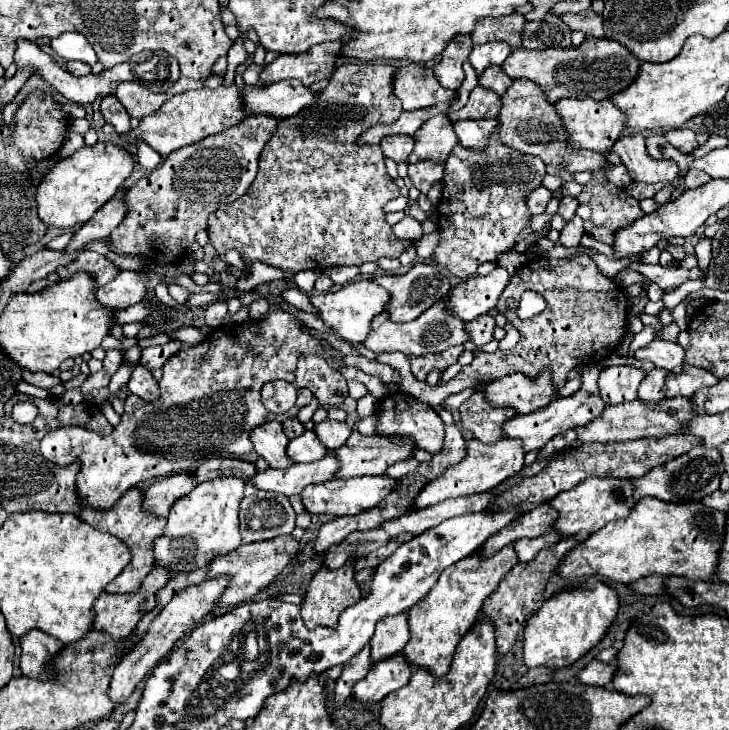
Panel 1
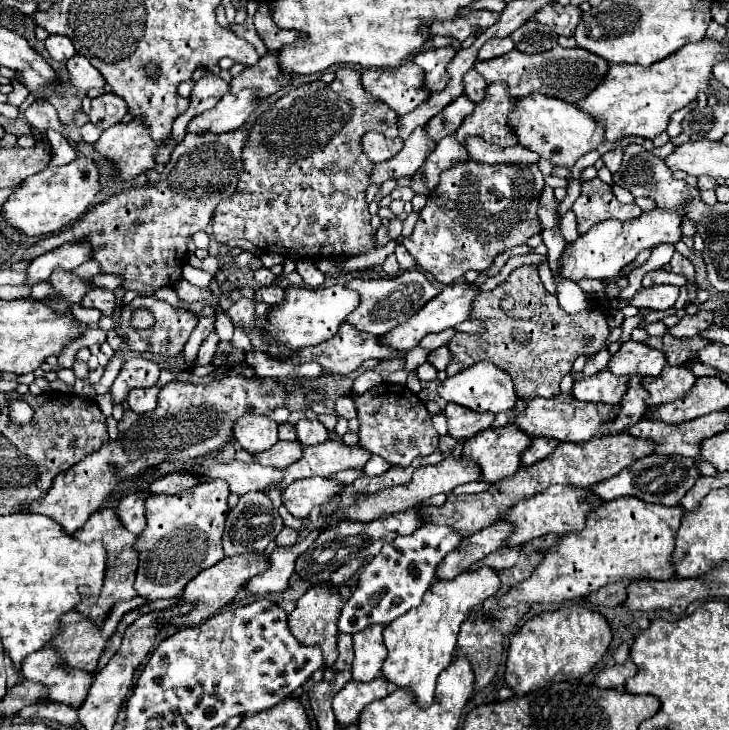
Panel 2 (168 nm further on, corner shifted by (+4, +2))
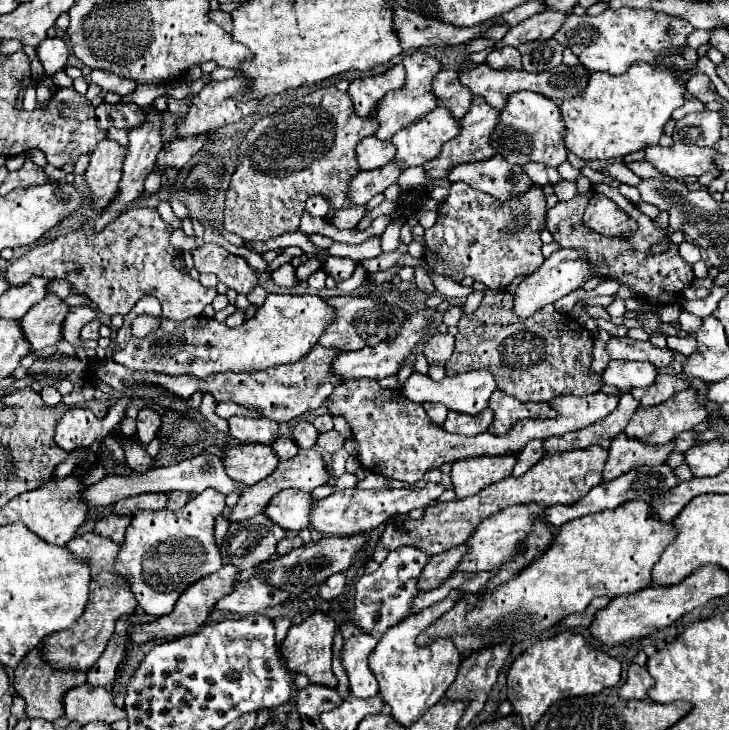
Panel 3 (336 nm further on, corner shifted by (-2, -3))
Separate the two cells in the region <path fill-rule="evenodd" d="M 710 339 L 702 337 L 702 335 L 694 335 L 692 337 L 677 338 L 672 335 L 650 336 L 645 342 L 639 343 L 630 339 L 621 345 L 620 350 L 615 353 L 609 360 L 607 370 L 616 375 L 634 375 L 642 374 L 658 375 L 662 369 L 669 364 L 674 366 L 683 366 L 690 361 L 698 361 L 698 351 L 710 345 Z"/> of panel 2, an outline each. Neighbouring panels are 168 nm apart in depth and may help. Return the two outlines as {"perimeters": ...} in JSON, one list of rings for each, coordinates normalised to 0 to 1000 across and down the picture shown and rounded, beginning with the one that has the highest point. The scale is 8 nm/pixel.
{"perimeters":[[[[922,459],[892,460],[885,471],[898,475],[909,485],[915,486],[915,499],[925,501],[937,501],[947,495],[957,495],[957,481],[974,473],[974,464],[963,459],[949,462],[929,463]]],[[[864,464],[835,493],[833,507],[845,514],[881,512],[903,514],[915,500],[915,486],[909,481]]]]}

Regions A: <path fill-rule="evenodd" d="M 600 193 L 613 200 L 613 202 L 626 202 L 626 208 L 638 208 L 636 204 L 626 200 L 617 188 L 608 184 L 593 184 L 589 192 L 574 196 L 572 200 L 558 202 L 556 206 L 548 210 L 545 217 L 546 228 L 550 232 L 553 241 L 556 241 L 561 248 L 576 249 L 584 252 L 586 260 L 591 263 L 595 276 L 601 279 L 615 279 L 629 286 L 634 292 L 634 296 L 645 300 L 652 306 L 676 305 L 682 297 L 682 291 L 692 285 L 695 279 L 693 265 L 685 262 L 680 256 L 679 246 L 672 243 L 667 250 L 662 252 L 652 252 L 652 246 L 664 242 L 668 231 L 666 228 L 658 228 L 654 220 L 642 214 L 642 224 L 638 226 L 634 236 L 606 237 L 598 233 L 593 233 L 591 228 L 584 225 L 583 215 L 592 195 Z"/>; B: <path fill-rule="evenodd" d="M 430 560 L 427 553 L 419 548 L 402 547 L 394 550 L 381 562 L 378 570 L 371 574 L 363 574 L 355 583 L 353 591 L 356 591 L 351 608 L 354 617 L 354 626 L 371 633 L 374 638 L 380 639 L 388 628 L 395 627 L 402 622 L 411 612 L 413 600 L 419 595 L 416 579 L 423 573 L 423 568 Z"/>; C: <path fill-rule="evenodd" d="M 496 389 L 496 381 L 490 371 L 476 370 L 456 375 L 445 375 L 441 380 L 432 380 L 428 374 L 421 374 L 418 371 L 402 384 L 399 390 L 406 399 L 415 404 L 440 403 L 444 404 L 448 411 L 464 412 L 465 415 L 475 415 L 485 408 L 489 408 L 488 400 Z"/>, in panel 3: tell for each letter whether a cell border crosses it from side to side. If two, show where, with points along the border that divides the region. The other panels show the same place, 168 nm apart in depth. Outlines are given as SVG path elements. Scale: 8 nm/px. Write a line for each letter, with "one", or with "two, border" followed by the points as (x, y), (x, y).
A: one
B: one
C: one

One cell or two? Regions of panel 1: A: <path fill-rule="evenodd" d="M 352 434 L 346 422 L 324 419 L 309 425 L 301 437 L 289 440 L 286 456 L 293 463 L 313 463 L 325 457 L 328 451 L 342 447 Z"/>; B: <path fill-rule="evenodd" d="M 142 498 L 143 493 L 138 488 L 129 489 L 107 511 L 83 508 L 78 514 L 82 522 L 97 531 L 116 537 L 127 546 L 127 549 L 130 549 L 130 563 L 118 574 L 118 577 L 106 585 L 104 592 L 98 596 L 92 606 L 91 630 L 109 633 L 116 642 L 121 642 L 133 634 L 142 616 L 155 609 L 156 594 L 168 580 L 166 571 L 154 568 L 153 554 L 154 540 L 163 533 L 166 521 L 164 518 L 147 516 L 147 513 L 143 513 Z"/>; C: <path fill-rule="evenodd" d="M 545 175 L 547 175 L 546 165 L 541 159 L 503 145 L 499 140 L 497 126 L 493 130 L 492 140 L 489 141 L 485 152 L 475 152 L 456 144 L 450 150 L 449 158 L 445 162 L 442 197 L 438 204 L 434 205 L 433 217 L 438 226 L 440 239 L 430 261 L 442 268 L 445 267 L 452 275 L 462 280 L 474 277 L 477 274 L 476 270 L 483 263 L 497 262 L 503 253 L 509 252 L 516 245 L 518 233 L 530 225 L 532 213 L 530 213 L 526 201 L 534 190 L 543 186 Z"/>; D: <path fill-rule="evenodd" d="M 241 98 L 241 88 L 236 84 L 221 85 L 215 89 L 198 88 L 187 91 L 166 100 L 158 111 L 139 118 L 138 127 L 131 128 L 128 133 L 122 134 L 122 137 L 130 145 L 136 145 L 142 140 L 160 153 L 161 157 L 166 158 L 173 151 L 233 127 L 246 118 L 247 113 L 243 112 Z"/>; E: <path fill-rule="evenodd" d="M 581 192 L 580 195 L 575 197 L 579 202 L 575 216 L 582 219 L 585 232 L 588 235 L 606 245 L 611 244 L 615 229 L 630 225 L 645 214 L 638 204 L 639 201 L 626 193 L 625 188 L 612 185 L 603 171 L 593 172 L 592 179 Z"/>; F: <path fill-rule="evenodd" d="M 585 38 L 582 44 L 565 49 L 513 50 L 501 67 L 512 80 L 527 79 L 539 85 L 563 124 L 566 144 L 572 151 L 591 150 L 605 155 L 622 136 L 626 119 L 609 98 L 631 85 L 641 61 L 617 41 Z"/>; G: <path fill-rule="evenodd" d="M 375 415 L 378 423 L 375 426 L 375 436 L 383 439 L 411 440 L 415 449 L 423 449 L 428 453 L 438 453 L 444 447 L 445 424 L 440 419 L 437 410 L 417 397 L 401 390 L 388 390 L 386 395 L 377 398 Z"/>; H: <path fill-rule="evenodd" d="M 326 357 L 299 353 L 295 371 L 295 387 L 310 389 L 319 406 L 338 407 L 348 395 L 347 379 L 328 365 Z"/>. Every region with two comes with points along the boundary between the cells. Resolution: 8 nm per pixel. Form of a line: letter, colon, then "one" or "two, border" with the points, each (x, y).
A: two, border (308, 428), (325, 446), (327, 451)
B: two, border (153, 567), (143, 578), (136, 592), (116, 594), (104, 592)
C: one
D: one
E: one
F: two, border (608, 99), (564, 97), (550, 103)
G: one
H: one

